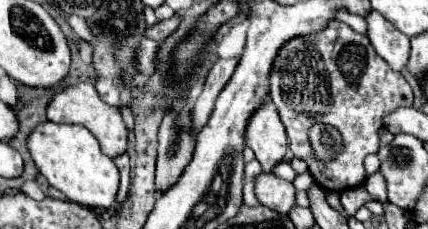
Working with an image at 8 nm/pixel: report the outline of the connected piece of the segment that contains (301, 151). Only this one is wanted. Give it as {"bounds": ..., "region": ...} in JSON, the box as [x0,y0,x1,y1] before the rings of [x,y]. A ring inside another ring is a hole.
{"bounds":[270,19,412,193],"region":[[[336,19],[322,33],[296,37],[280,49],[280,53],[274,61],[272,73],[270,73],[270,97],[272,97],[272,101],[280,113],[280,119],[286,127],[292,153],[308,163],[308,171],[312,173],[314,181],[318,185],[322,185],[322,189],[338,191],[338,193],[358,187],[366,181],[364,157],[368,153],[374,153],[380,149],[378,131],[384,125],[384,117],[388,115],[388,111],[412,105],[412,89],[406,83],[406,79],[400,73],[392,71],[384,63],[382,57],[378,57],[378,53],[370,45],[368,37],[354,33],[346,23],[336,21]],[[314,123],[332,125],[342,135],[342,145],[344,145],[342,151],[338,151],[328,161],[314,157],[314,149],[308,139],[308,131]]]}

